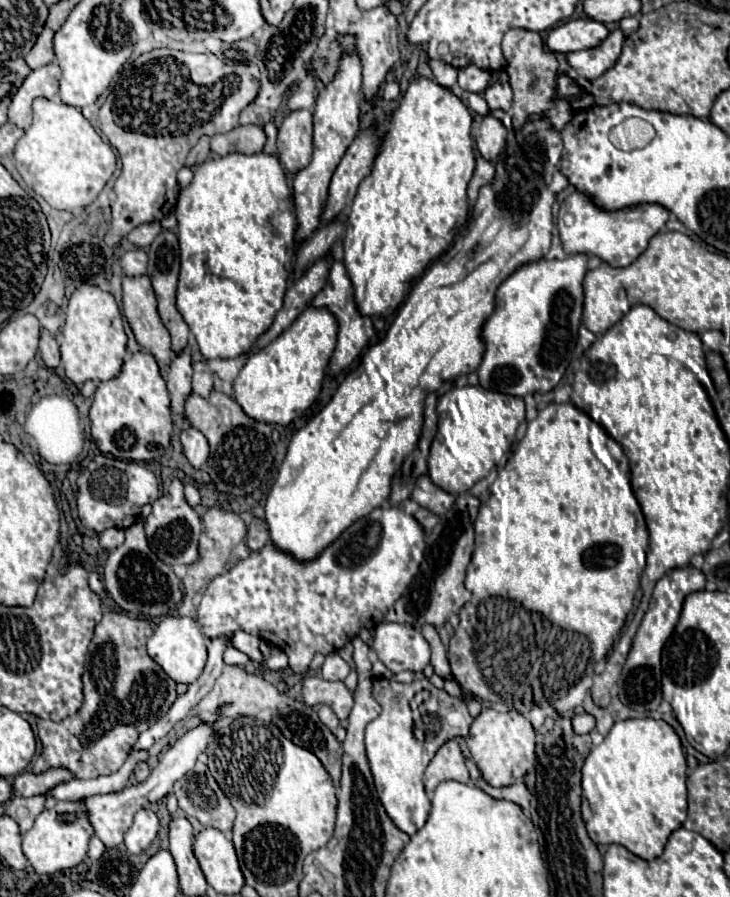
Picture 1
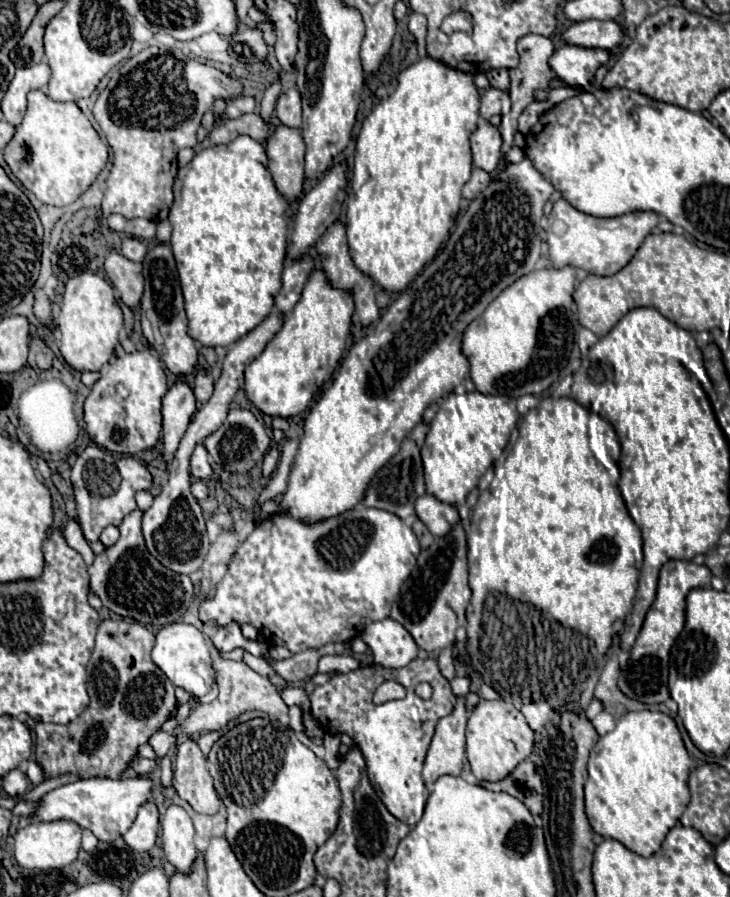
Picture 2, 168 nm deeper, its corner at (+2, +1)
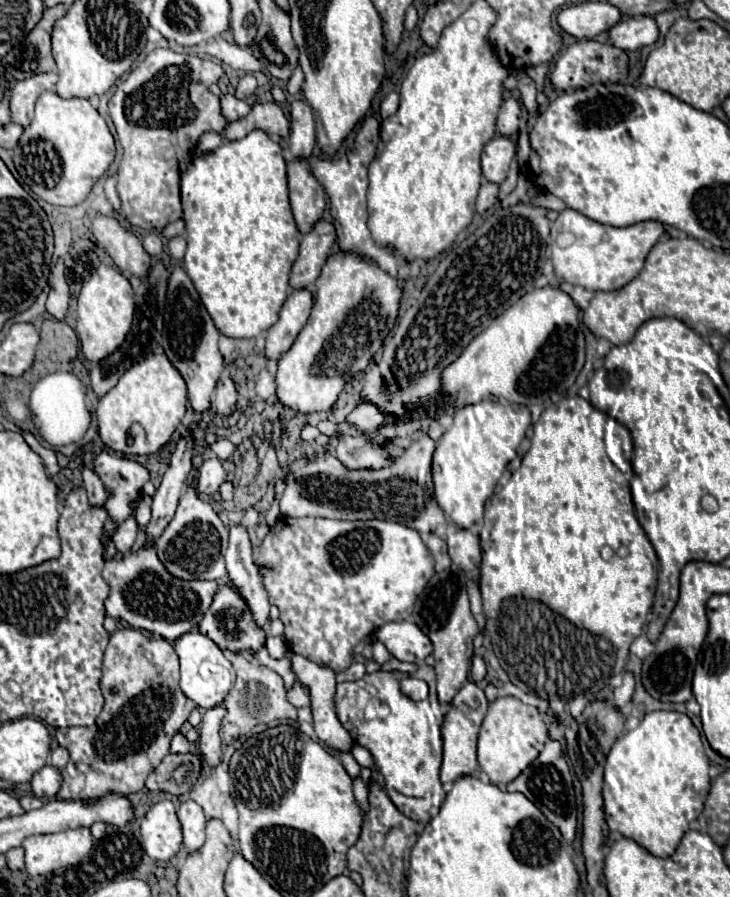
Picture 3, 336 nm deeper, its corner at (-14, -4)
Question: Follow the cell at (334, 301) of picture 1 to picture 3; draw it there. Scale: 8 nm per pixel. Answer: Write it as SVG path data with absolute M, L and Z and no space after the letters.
M366 117L360 123L358 135L356 135L356 153L348 153L346 157L336 157L336 159L316 159L310 157L310 167L318 181L324 185L326 193L330 195L330 213L332 221L336 225L338 233L338 247L344 253L356 253L358 257L376 263L380 269L384 269L388 275L398 273L398 259L392 255L392 249L382 249L378 247L370 231L366 227L368 213L366 213L366 189L368 189L368 165L376 155L376 143L380 141L380 125L374 117Z

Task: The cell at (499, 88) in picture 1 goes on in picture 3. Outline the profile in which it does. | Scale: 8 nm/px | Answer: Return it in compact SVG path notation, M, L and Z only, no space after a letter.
M508 97L508 99L502 103L500 113L498 113L498 121L496 121L498 131L500 131L502 135L506 135L506 137L514 135L514 133L518 131L520 113L522 113L520 103L518 103L514 97Z

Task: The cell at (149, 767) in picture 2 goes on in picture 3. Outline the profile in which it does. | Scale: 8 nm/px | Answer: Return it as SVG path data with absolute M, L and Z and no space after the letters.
M170 753L148 775L146 787L152 791L168 791L172 795L182 795L190 791L198 779L200 779L200 757L198 755Z

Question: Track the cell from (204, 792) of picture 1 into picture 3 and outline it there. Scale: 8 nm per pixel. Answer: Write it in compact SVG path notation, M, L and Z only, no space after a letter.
M218 705L214 709L208 709L202 717L202 723L200 723L200 739L198 739L198 751L202 755L202 759L206 761L206 765L210 769L218 767L220 763L220 737L218 737L218 731L220 731L220 721L224 717L224 707Z

